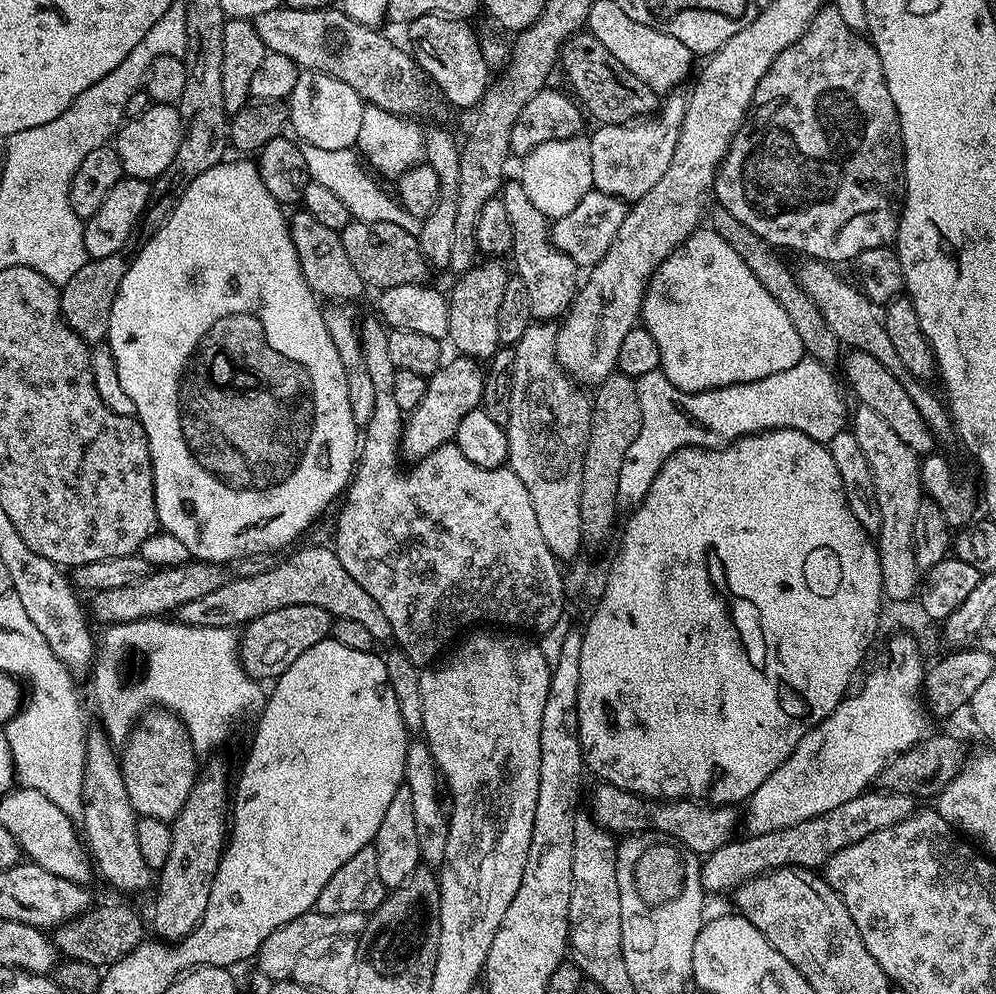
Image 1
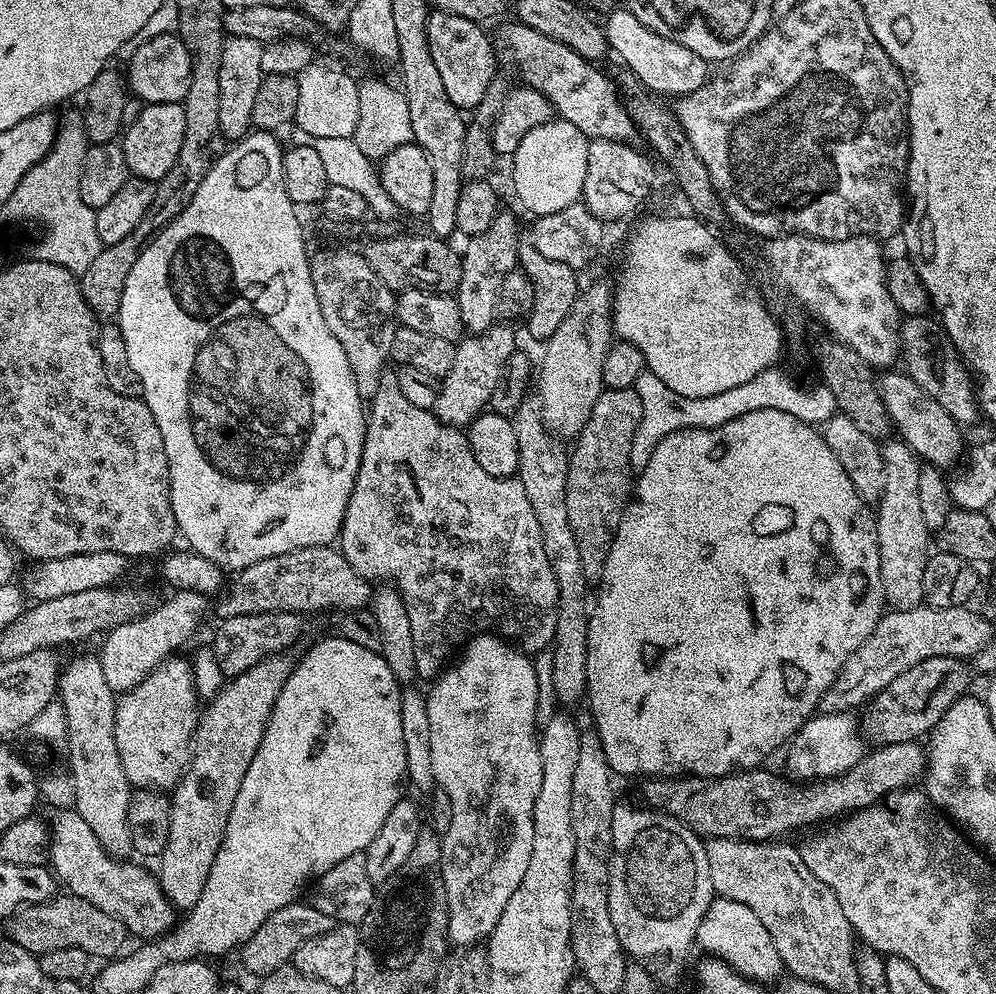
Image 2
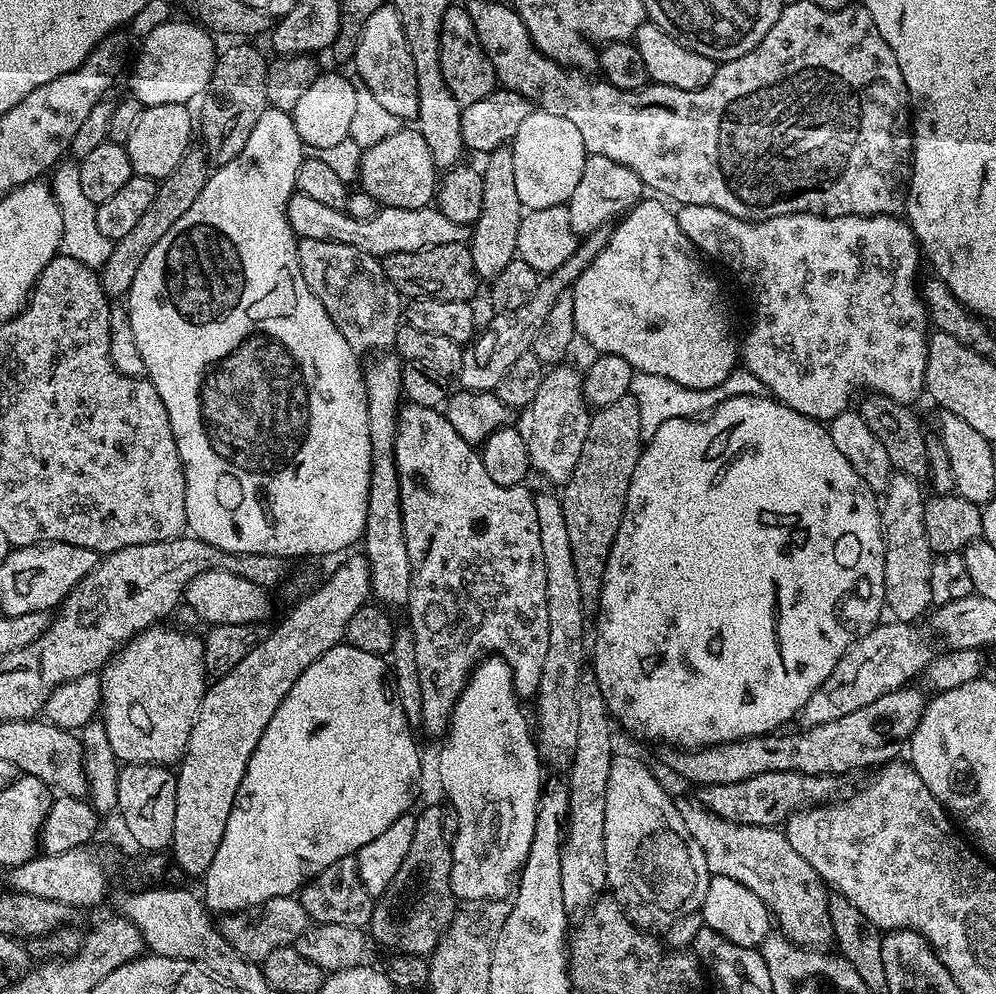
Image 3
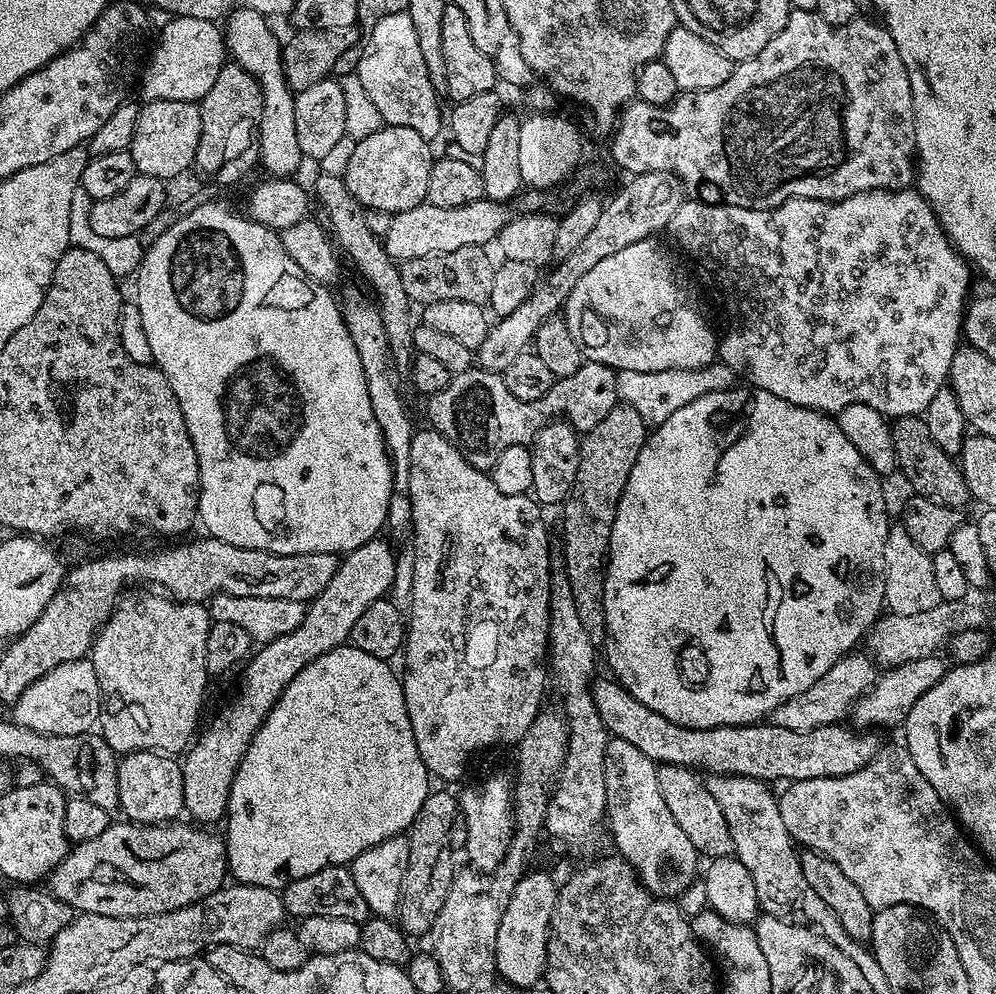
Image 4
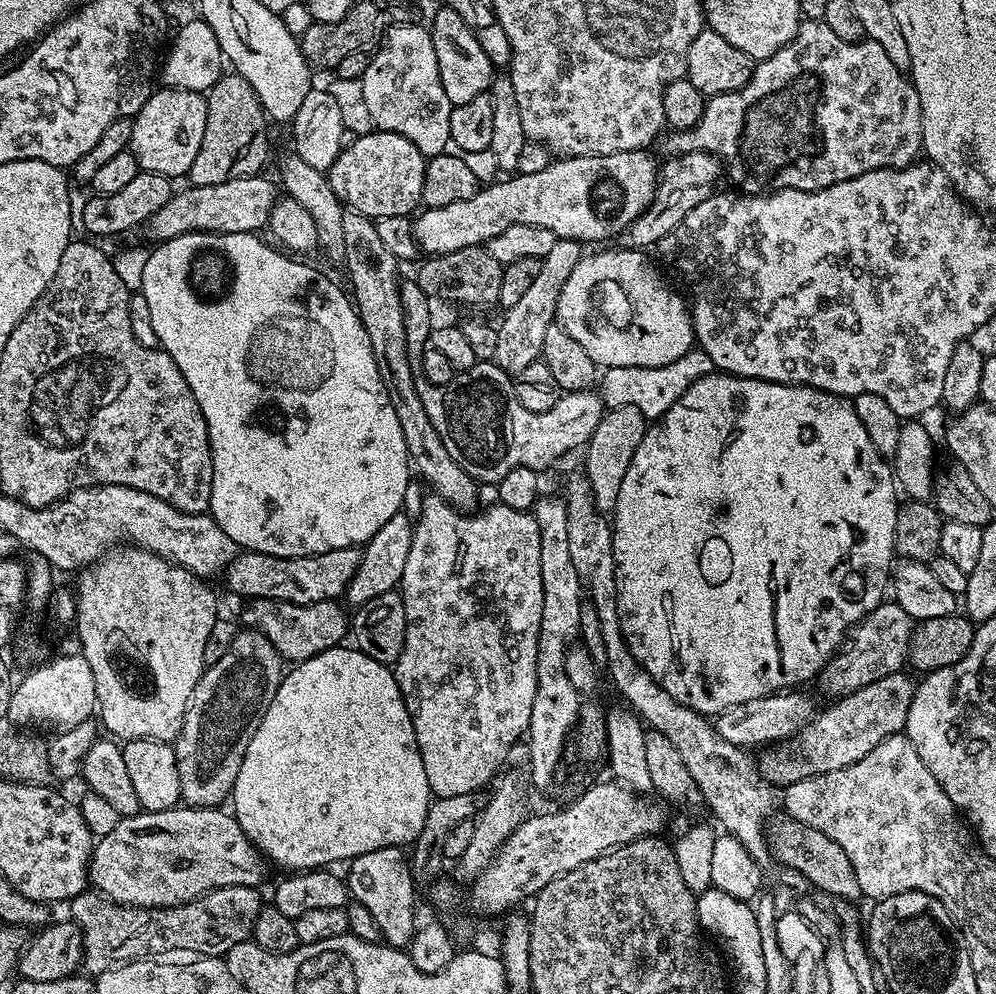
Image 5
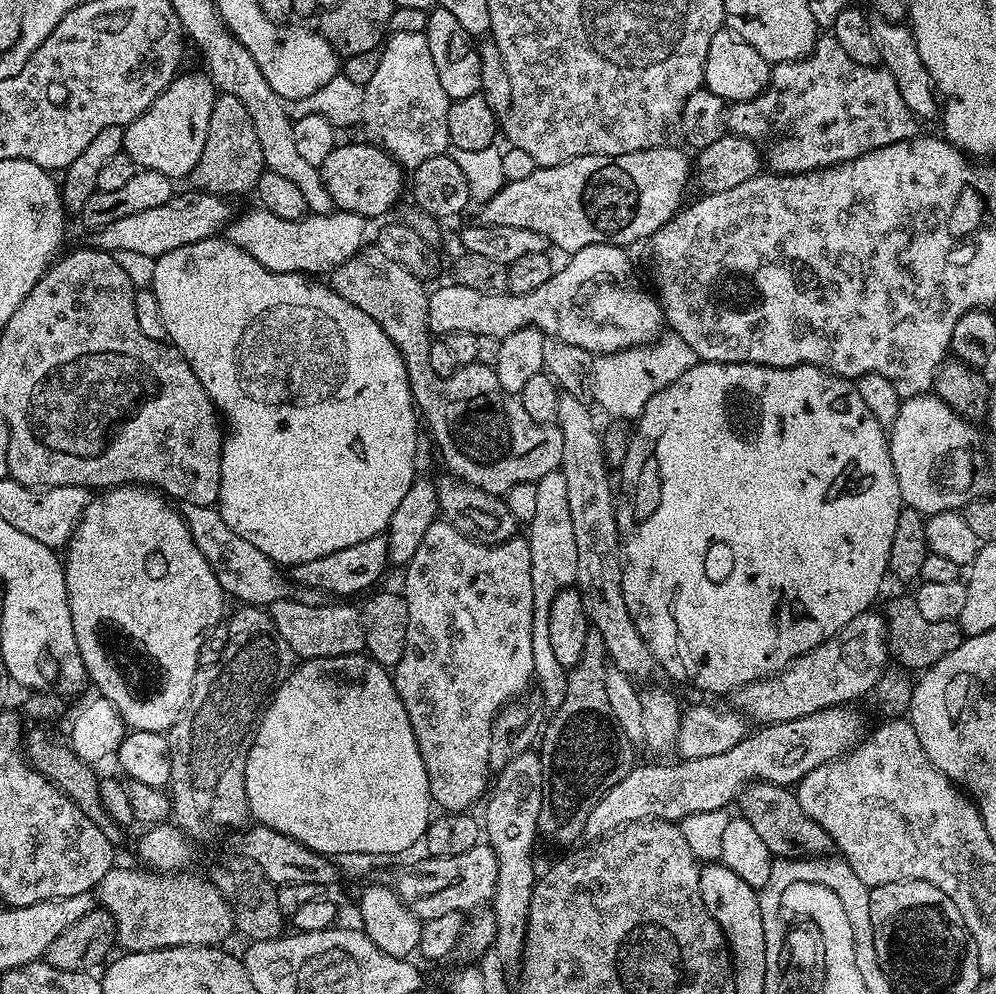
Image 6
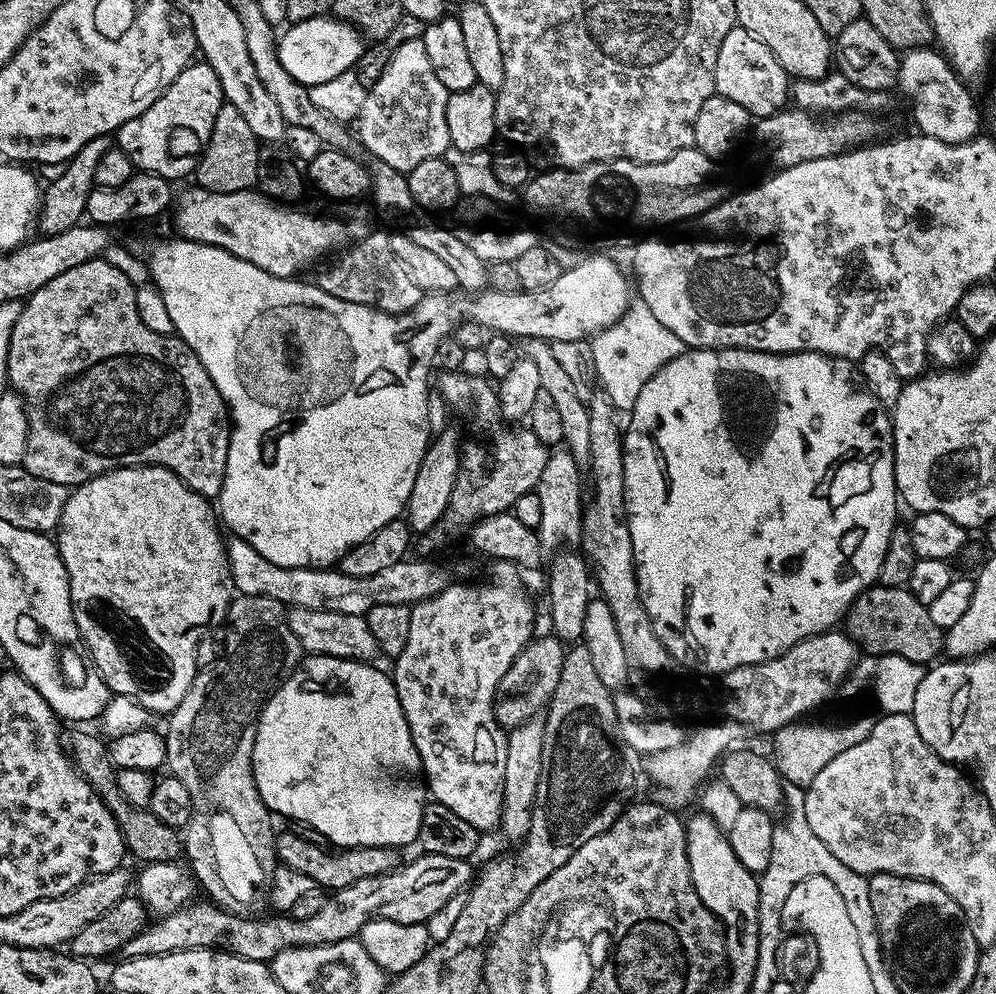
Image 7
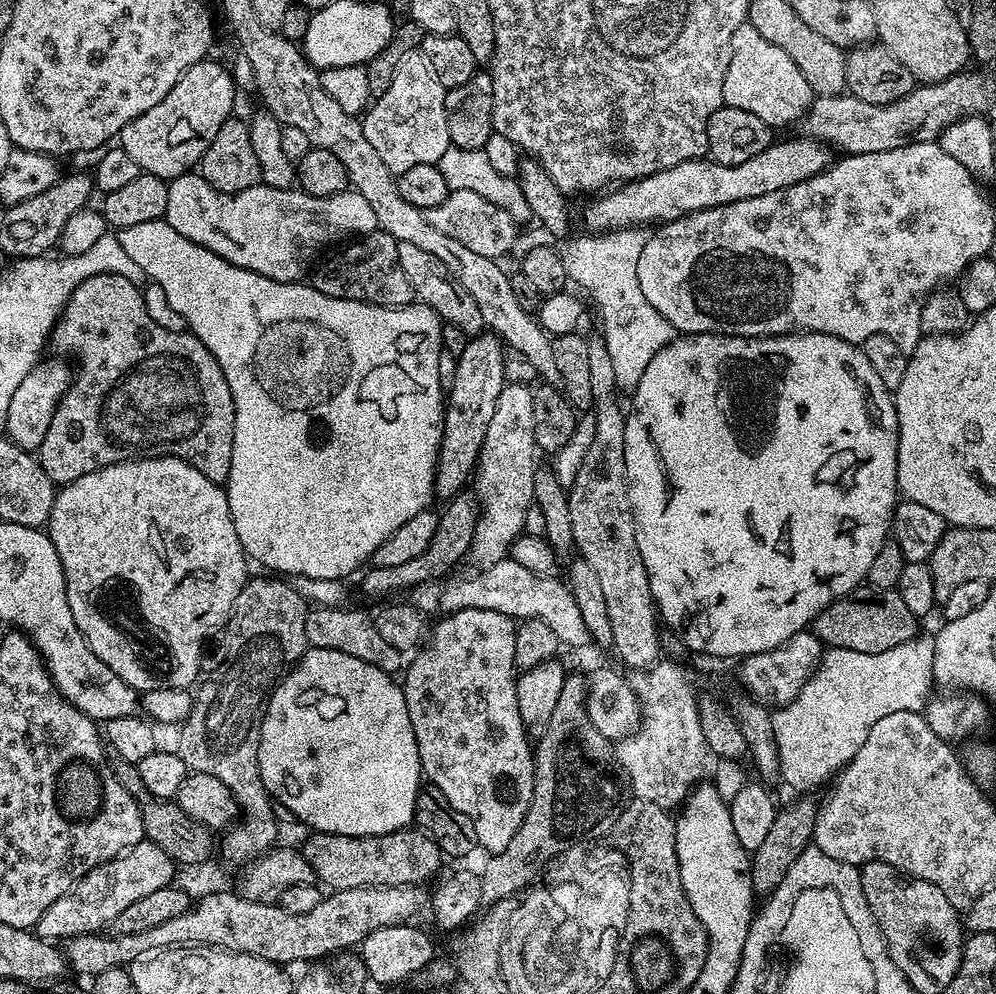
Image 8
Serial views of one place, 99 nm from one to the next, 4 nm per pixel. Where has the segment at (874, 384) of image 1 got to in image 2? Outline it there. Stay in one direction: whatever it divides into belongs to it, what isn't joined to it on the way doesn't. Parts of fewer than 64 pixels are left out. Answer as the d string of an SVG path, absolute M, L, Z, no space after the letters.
M885 371L878 380L880 397L886 406L886 414L892 420L895 435L906 446L910 446L910 450L923 463L932 464L941 470L955 469L966 452L966 444L964 448L960 441L961 425L954 418L950 418L950 414L946 414L946 410L942 410L942 406L938 406L938 402L934 402L934 398L930 398L926 390L918 386L918 382L914 382L903 371L896 371Z

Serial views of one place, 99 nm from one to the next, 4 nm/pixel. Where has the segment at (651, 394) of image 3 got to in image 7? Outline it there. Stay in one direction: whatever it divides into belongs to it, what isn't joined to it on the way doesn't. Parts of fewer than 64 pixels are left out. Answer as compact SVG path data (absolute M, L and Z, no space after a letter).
M636 298L629 303L628 310L622 314L618 323L591 337L594 350L594 370L599 391L605 392L617 410L630 410L638 398L638 390L662 370L666 360L678 358L686 350L686 345L674 330L666 330L654 314L650 314L650 306Z

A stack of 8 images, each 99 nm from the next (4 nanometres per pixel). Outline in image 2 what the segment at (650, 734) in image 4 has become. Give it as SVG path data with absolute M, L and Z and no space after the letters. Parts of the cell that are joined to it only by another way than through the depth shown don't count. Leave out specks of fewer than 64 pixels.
M935 656L902 670L890 686L886 686L867 705L864 720L862 716L862 735L873 745L893 744L894 742L919 741L927 737L938 726L942 714L954 706L969 691L968 674L970 668L959 656Z

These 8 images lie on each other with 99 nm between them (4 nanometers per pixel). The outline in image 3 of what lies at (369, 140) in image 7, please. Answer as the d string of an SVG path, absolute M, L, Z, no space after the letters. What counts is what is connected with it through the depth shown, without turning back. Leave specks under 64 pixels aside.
M385 2L366 18L366 26L362 26L362 38L358 38L358 50L354 61L355 75L374 94L390 114L394 114L402 122L415 121L418 114L418 86L414 78L414 62L410 58L410 50L406 46L406 34L402 34L402 18L398 18L398 10L390 2Z

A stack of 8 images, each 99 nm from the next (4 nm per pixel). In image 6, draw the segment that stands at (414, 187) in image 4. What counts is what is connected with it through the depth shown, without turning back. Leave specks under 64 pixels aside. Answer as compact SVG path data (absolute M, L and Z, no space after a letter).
M344 144L332 148L326 154L326 162L320 167L324 188L330 190L333 205L341 212L358 214L365 218L384 216L406 192L405 169L397 166L396 159L378 144Z

